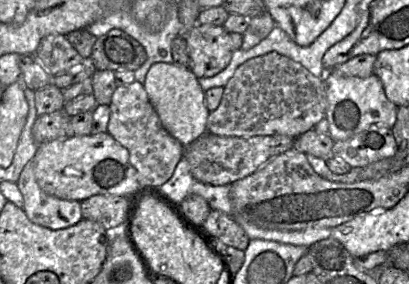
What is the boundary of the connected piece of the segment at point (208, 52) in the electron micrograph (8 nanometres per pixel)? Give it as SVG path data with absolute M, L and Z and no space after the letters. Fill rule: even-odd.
M197 23L183 34L190 45L191 69L198 78L214 76L229 64L234 50L223 25Z

